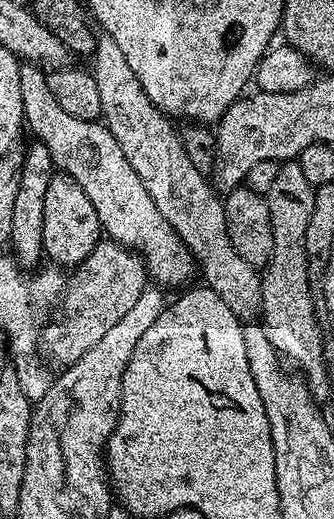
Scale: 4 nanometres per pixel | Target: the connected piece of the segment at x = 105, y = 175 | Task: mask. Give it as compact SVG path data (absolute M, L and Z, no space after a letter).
M21 64L19 83L26 128L31 128L37 135L36 140L45 144L51 152L54 166L60 172L71 175L86 192L99 216L102 232L110 240L139 254L150 280L162 288L177 287L192 273L194 276L197 268L189 249L155 207L143 181L109 129L98 120L79 119L59 107L59 101L47 85L46 72L40 66Z

